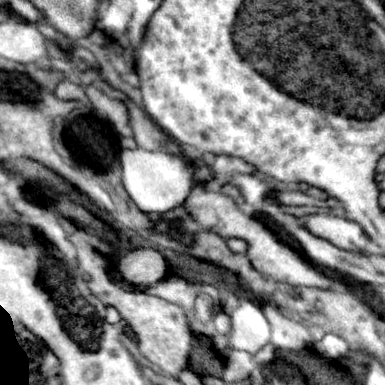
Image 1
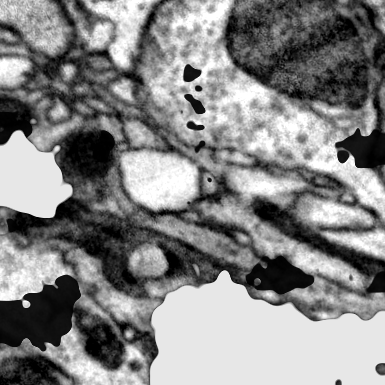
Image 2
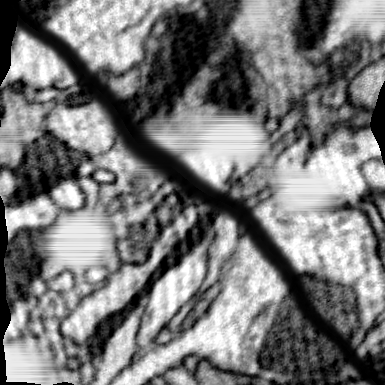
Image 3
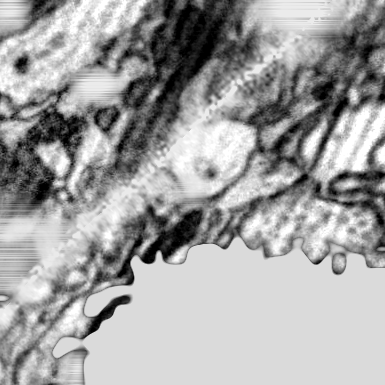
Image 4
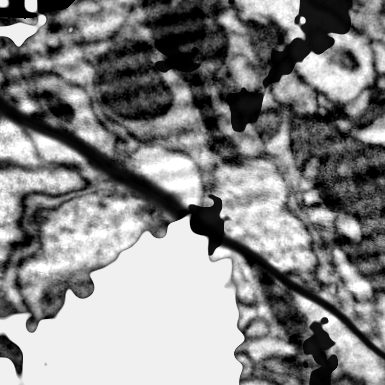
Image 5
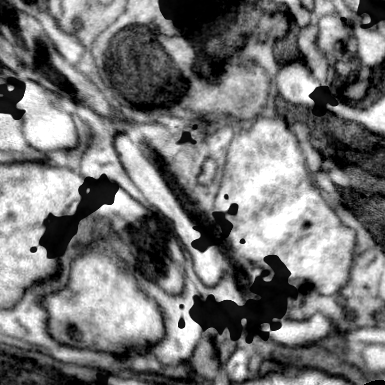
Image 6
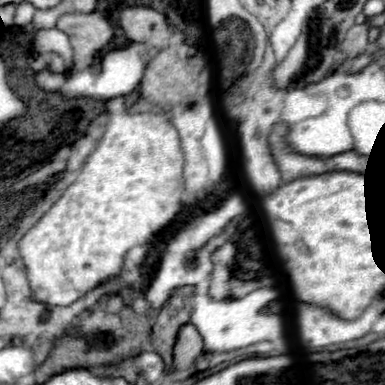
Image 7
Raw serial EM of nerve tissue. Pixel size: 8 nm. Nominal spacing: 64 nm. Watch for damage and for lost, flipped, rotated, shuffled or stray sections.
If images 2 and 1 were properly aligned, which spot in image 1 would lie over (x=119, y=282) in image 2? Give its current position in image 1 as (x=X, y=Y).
(x=110, y=277)

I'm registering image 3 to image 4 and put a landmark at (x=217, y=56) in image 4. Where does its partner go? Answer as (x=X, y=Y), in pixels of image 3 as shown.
(x=207, y=56)

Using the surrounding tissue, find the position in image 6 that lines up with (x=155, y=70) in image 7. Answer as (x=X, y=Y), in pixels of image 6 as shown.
(x=261, y=73)

